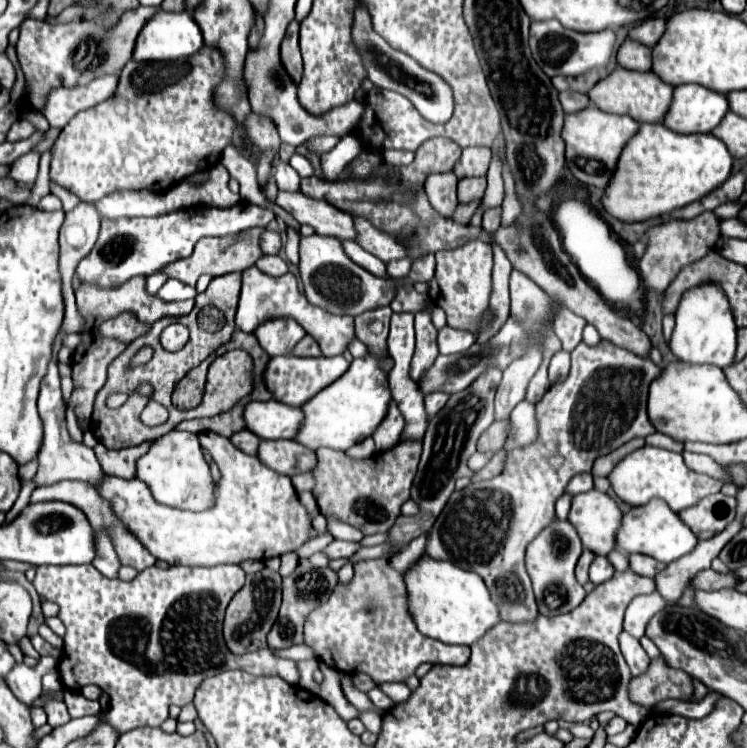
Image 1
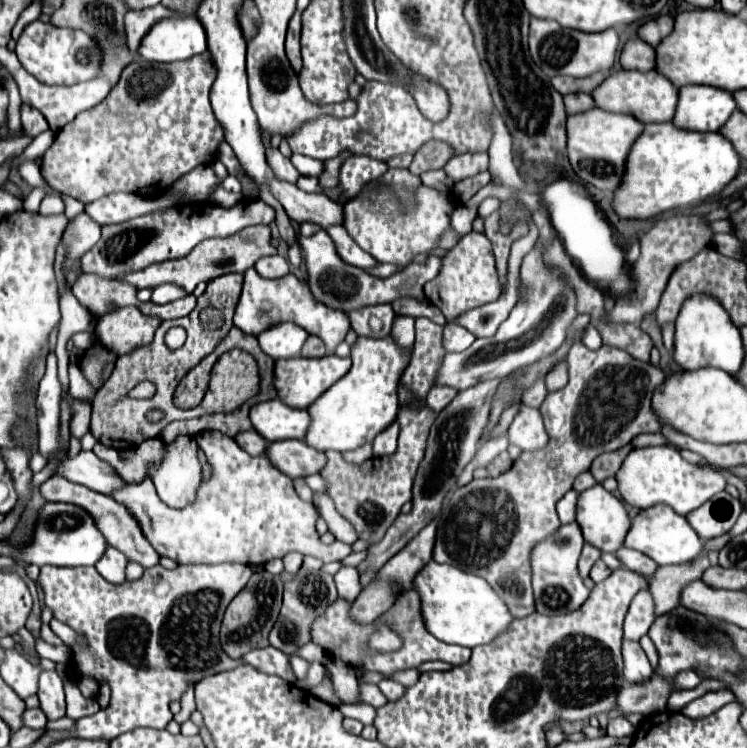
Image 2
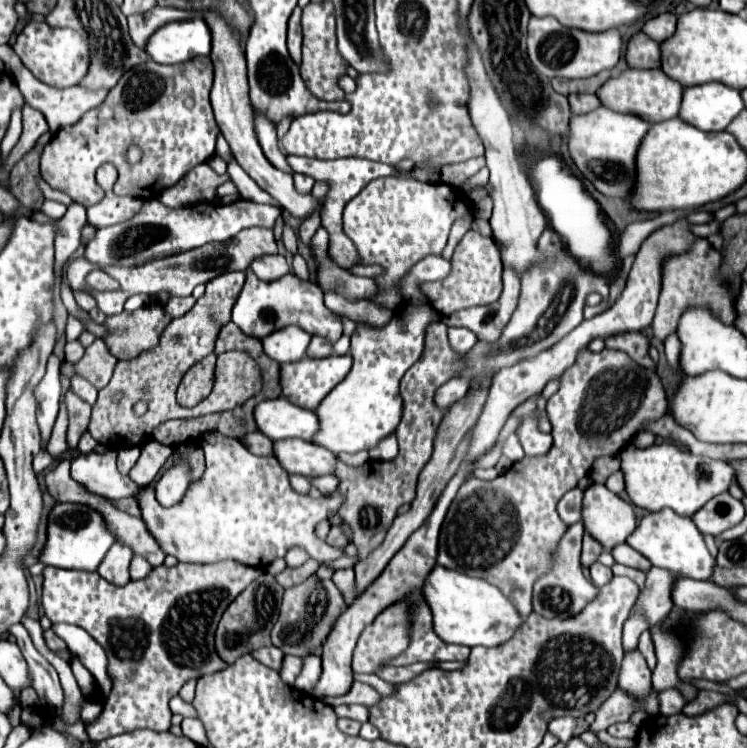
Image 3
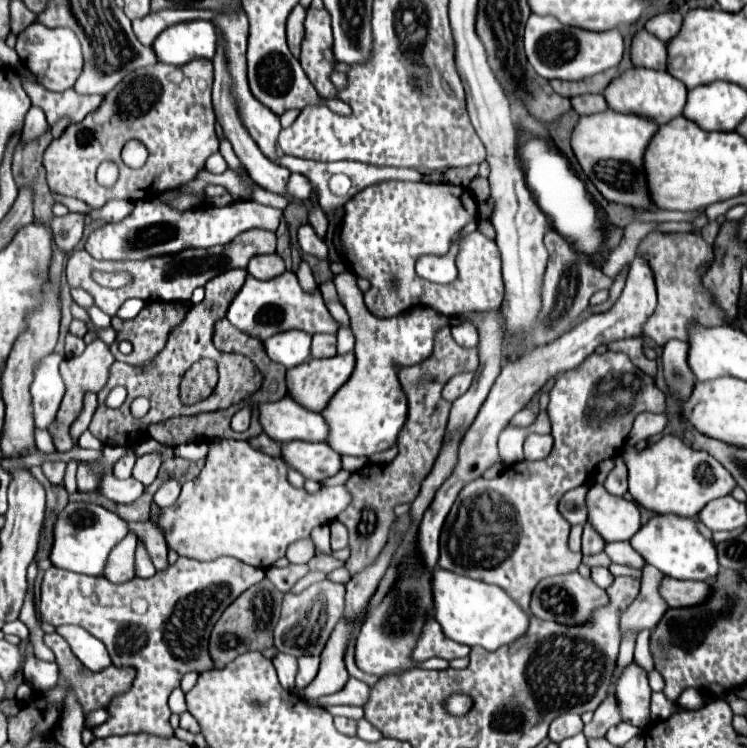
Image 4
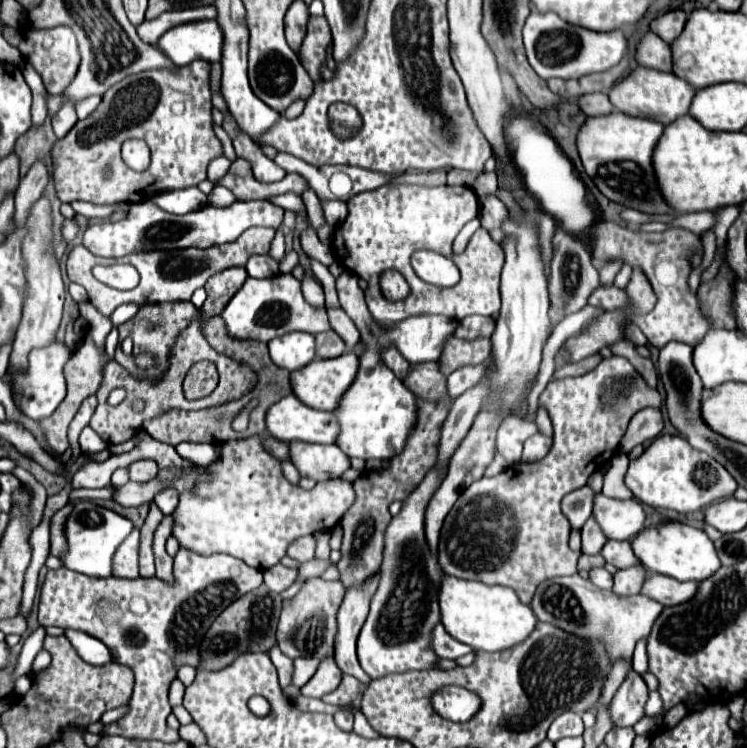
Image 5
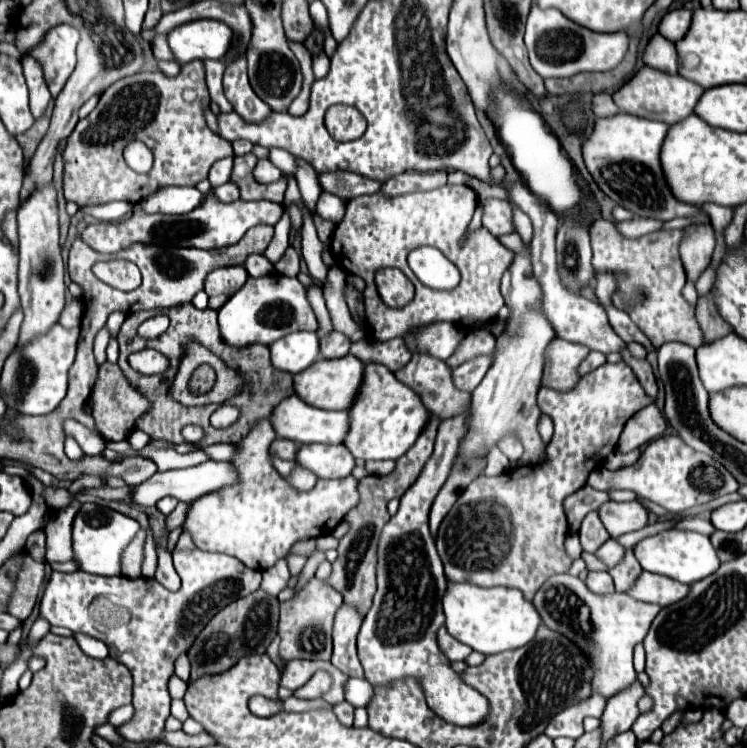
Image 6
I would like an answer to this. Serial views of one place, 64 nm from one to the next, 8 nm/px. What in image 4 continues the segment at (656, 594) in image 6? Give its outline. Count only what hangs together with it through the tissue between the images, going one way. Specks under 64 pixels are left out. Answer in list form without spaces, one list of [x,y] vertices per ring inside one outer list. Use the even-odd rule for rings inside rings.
[[[664,578],[660,586],[662,598],[672,608],[688,608],[694,604],[700,604],[706,600],[710,590],[708,582],[696,582],[696,580],[676,580],[676,578]]]

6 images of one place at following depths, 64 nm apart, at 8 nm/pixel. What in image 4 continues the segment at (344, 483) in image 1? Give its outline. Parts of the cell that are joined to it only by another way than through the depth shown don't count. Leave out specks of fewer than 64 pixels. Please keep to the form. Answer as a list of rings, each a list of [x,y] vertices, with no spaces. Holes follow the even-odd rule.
[[[440,328],[438,340],[434,340],[434,352],[430,354],[430,360],[424,360],[416,366],[402,368],[398,372],[402,390],[408,398],[408,418],[402,428],[402,434],[398,436],[398,456],[390,464],[368,462],[364,468],[352,472],[344,484],[352,494],[352,502],[338,516],[338,520],[350,532],[352,556],[346,560],[346,568],[352,574],[364,570],[368,564],[376,560],[396,520],[394,508],[398,504],[412,502],[420,492],[422,480],[432,470],[432,464],[442,446],[442,438],[448,424],[448,412],[450,412],[450,404],[440,398],[442,386],[458,372],[476,370],[476,368],[478,368],[478,348],[470,348],[470,350],[460,348],[458,344],[454,344],[450,336],[450,328]]]

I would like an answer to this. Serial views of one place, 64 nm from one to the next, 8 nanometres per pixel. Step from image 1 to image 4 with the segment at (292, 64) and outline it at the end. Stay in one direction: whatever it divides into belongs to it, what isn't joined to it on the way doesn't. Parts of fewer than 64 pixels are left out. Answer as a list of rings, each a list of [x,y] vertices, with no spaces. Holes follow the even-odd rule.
[[[300,4],[294,6],[294,10],[288,16],[288,26],[286,26],[288,46],[296,58],[300,56],[300,42],[304,38],[304,18],[306,18],[306,10]]]

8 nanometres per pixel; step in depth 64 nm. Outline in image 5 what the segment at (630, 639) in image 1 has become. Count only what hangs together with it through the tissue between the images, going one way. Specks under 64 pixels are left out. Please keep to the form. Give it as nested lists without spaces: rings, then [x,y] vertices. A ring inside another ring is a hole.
[[[630,670],[610,702],[610,716],[614,720],[614,726],[634,726],[644,716],[646,700],[646,682],[638,672]]]

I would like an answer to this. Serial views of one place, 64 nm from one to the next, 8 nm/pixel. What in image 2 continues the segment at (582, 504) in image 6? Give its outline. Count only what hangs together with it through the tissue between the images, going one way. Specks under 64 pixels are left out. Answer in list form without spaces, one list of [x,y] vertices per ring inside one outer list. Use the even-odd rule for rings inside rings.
[[[570,490],[562,496],[562,500],[556,504],[556,510],[558,510],[558,518],[562,524],[566,522],[572,522],[574,520],[574,510],[576,510],[576,500],[578,500],[578,492]]]

